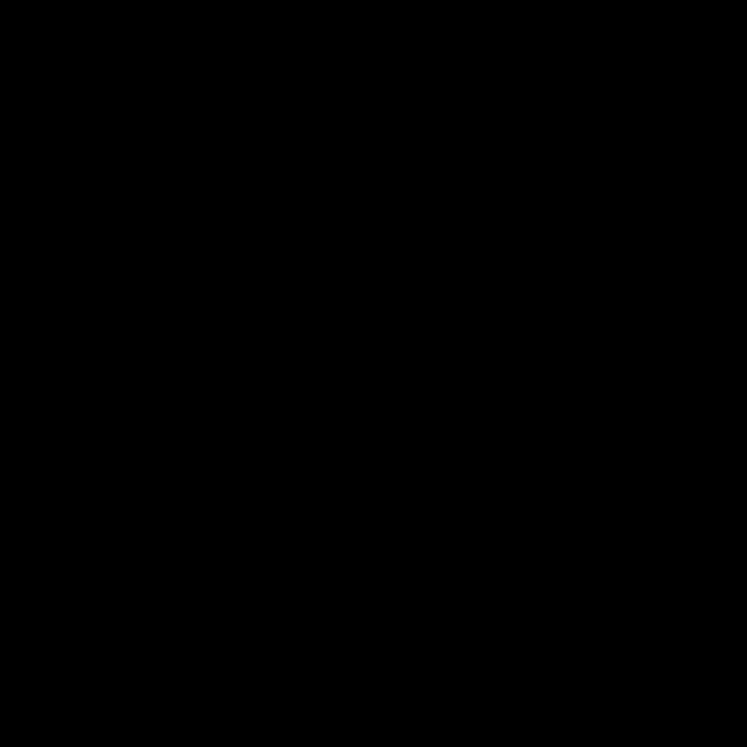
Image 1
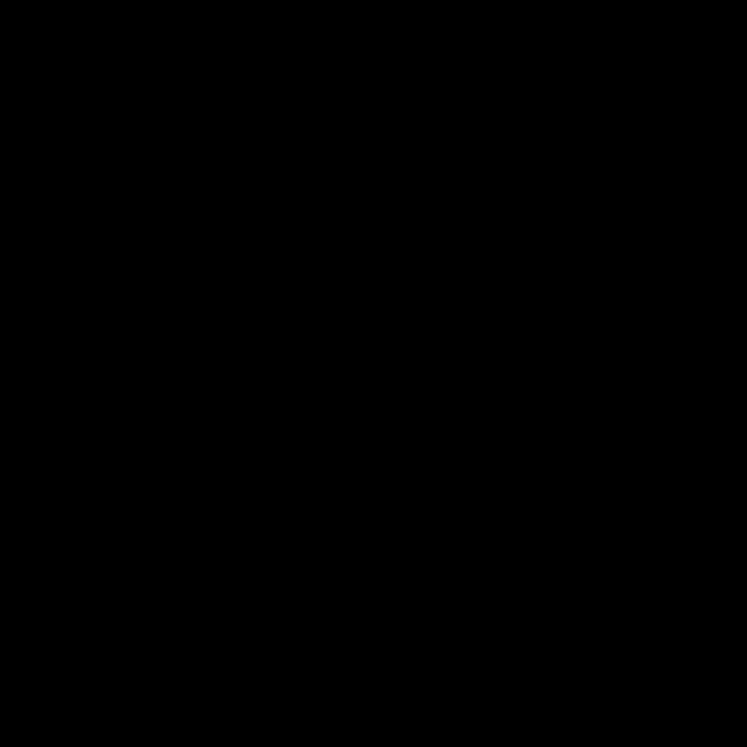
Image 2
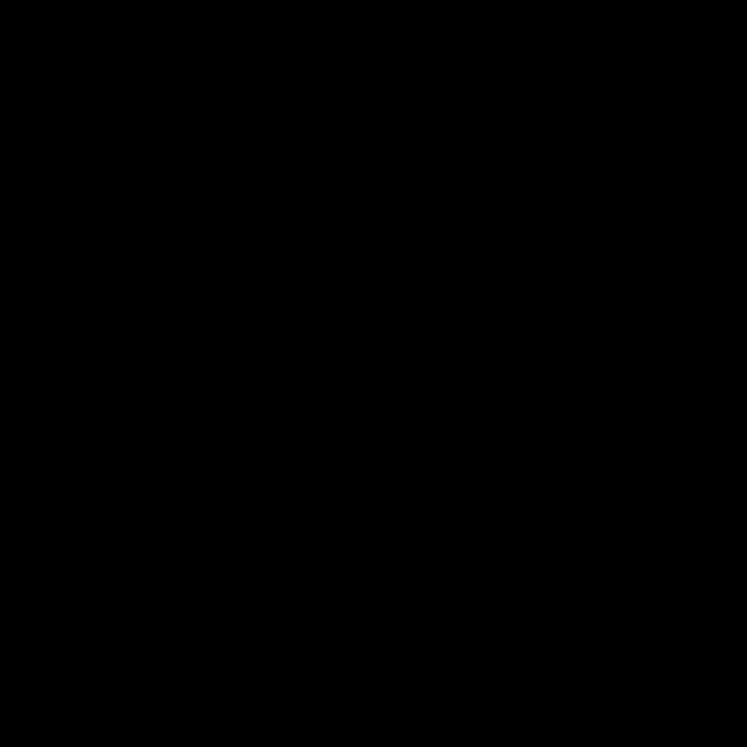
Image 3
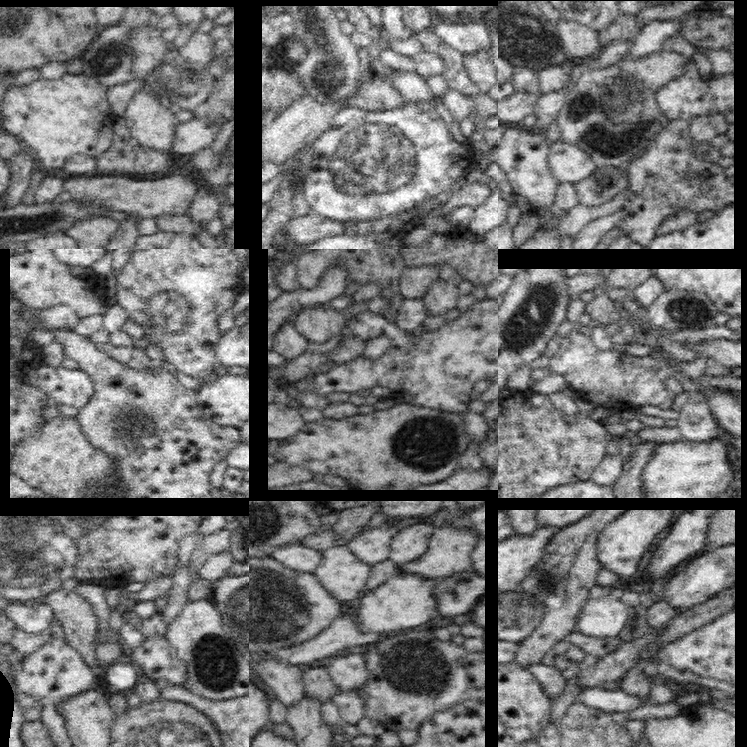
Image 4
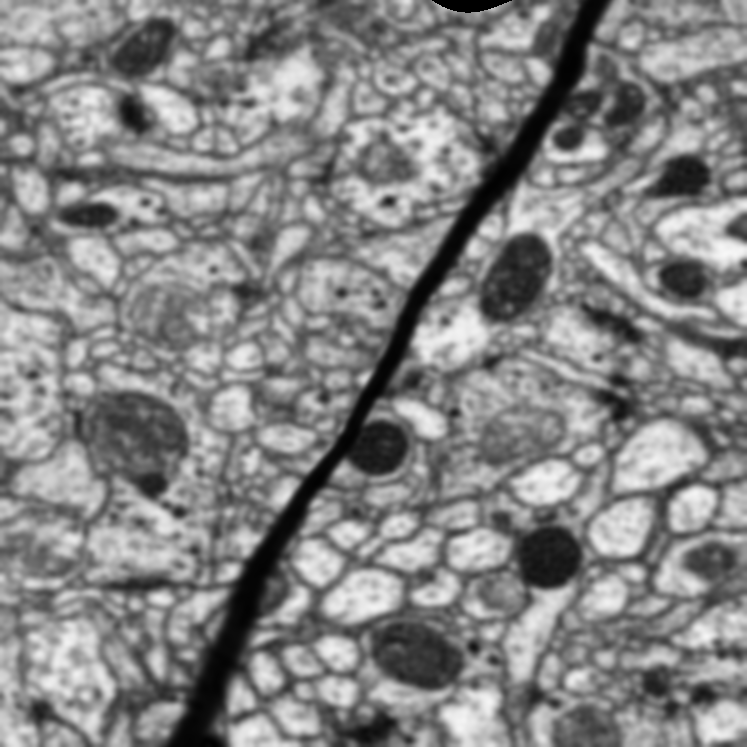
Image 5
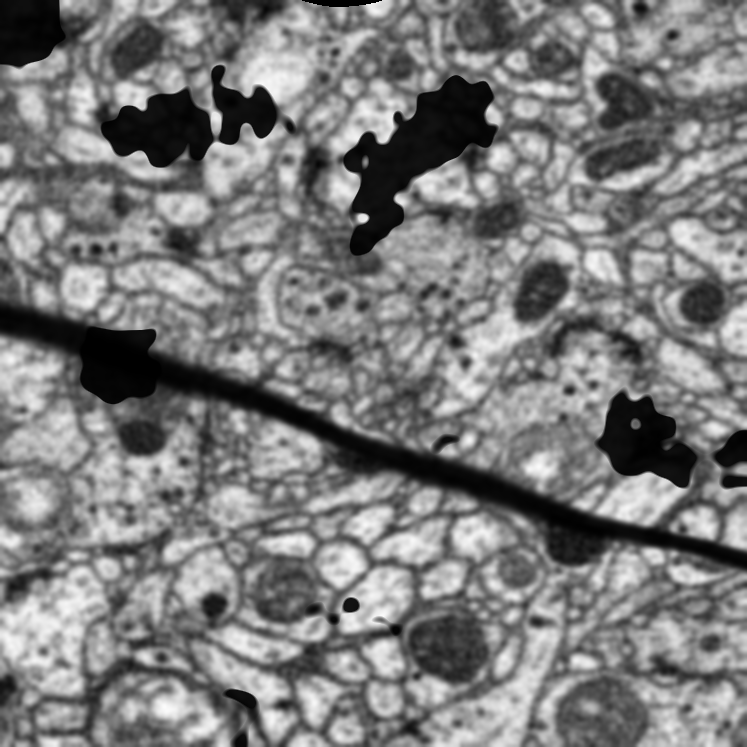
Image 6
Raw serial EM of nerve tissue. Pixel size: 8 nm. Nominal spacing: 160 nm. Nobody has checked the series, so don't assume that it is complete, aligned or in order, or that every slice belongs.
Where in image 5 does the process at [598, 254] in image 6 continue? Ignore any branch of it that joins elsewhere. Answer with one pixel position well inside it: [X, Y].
[618, 271]

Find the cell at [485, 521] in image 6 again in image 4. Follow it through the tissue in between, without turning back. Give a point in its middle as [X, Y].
[502, 567]

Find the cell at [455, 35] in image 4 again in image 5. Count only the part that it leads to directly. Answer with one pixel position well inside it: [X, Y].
[502, 66]

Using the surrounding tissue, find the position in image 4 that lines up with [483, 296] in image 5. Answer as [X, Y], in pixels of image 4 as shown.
[499, 328]

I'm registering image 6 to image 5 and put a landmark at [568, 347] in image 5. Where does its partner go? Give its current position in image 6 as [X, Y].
[585, 373]

